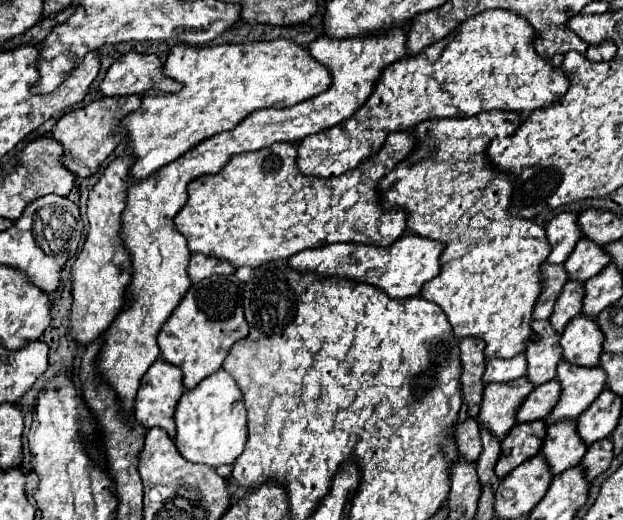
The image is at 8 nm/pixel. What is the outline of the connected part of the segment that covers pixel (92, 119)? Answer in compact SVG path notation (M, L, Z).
M128 95L128 97L104 97L98 101L92 101L90 105L70 111L60 117L60 121L52 129L52 137L58 139L64 145L62 165L70 169L78 177L94 175L102 161L116 149L116 145L122 141L120 133L120 119L126 117L130 111L138 109L142 103L140 95Z

